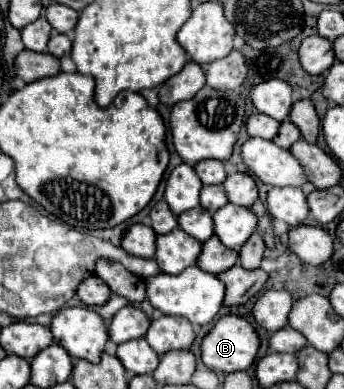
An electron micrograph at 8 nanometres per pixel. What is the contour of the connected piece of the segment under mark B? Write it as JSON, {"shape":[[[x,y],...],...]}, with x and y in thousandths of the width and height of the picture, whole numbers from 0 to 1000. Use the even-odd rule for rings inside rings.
{"shape":[[[660,807],[584,879],[584,925],[619,956],[718,951],[747,915],[753,864],[701,812]]]}

